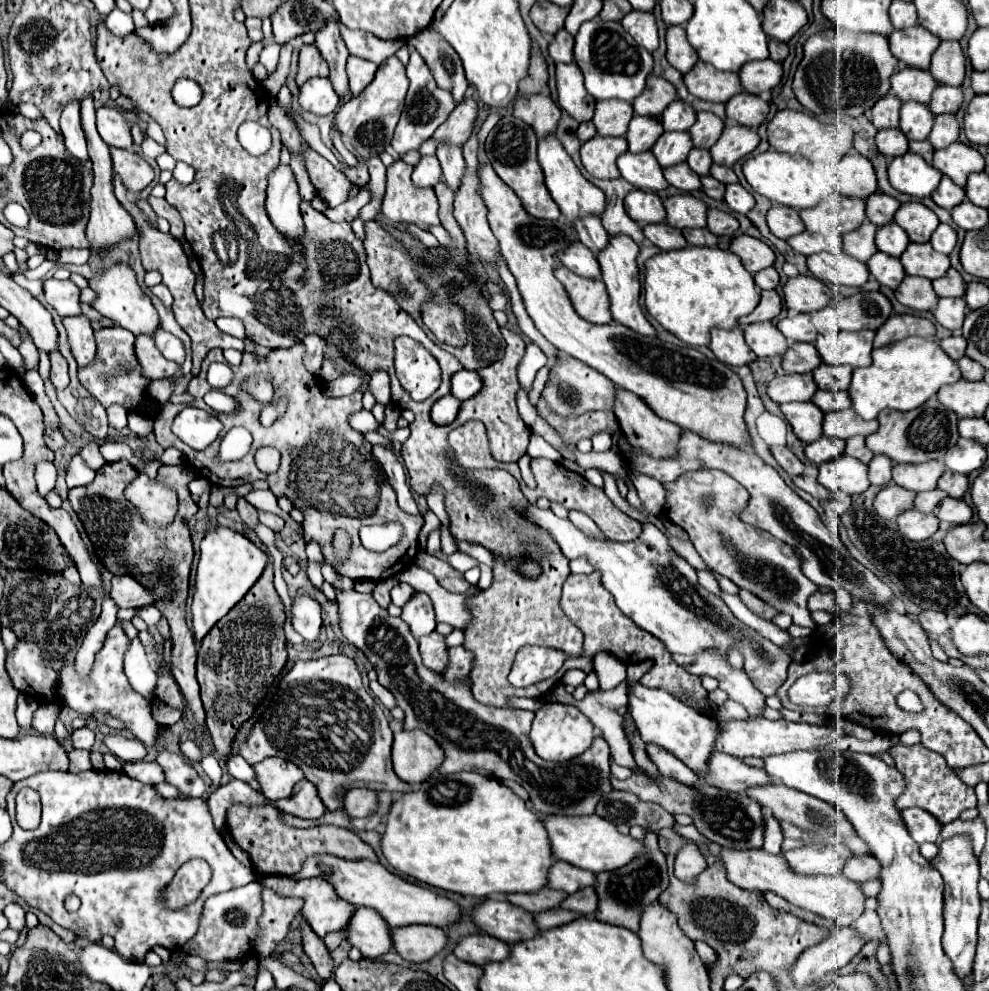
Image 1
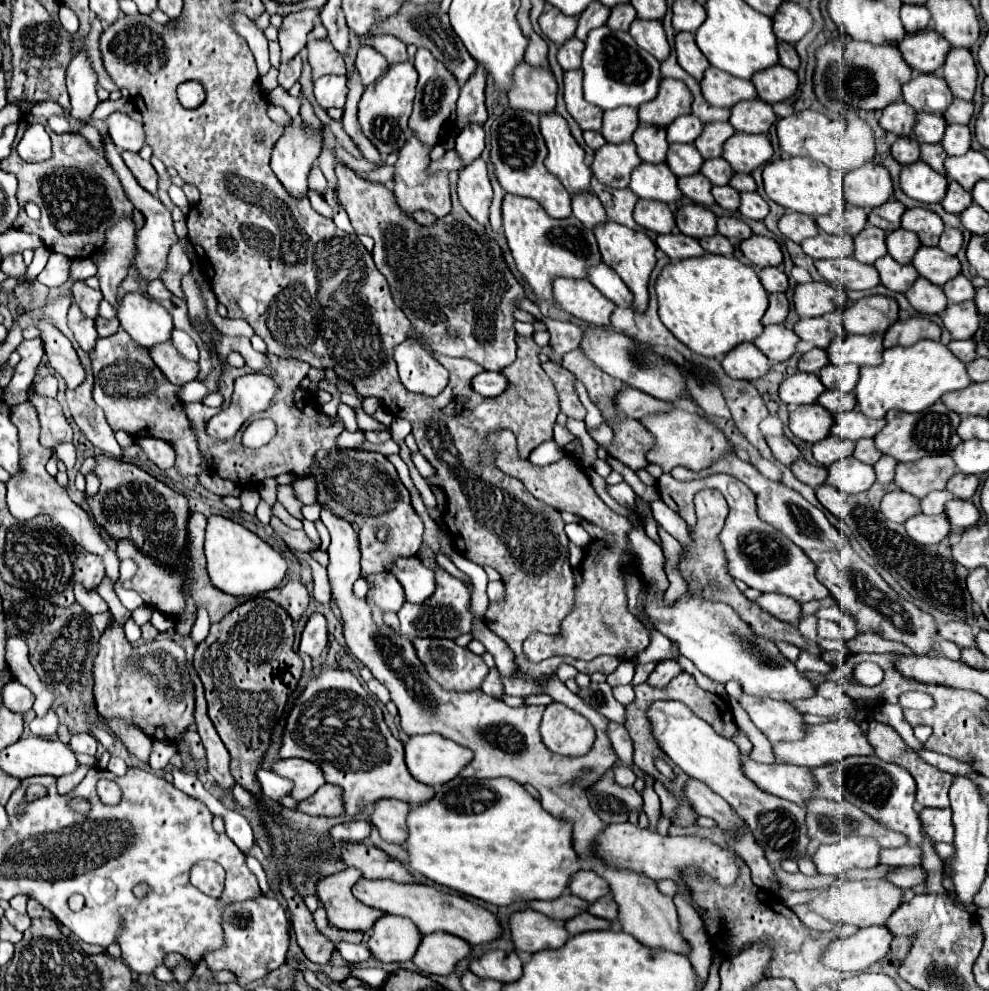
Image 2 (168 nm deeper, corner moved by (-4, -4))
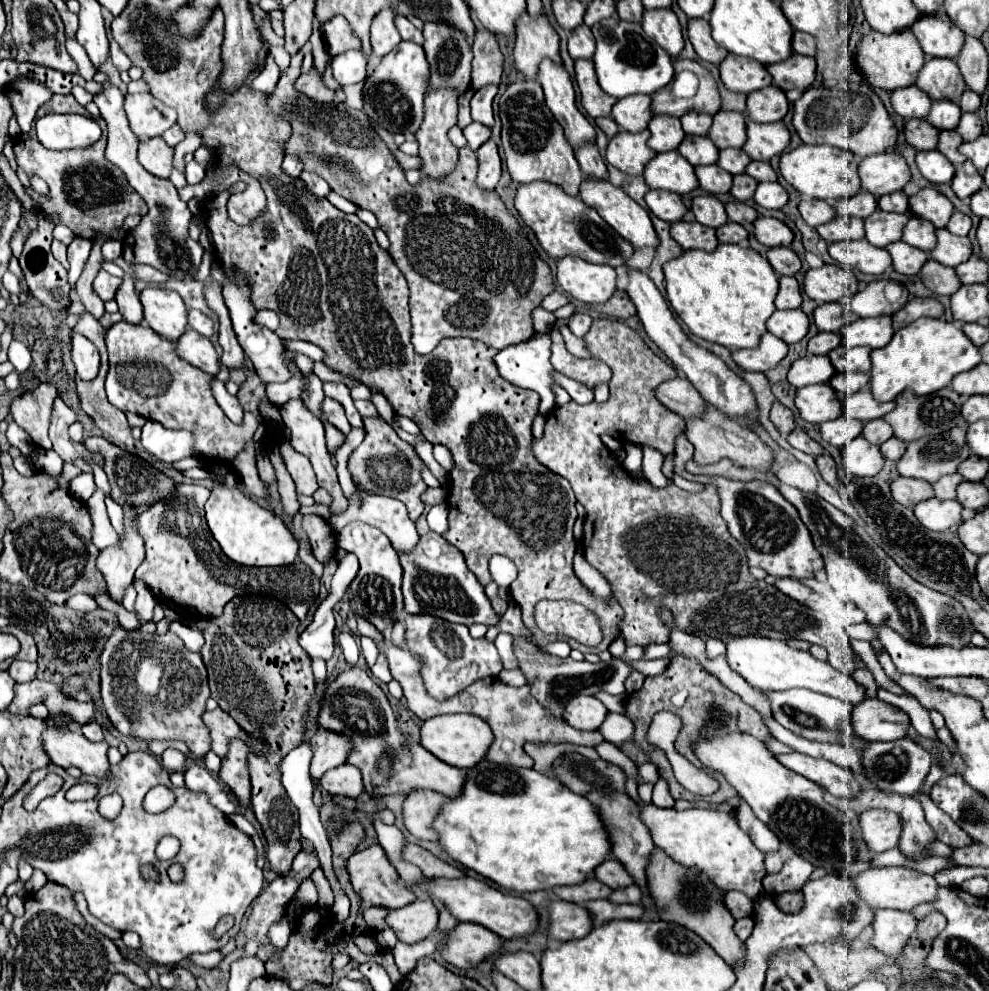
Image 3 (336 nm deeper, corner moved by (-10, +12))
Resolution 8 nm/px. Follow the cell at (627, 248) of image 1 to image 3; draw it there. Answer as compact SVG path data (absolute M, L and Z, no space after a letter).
M582 180L580 198L584 204L594 208L622 238L632 242L632 246L636 250L640 250L644 246L652 246L652 248L658 246L658 236L654 232L654 226L650 222L648 212L640 204L636 204L622 188L612 186L608 180Z

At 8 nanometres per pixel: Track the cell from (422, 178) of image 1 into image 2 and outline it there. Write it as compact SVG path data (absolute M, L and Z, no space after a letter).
M450 150L450 152L446 152L440 160L434 160L434 162L430 162L428 164L428 168L426 168L426 174L438 174L438 172L442 172L442 170L458 170L462 166L462 162L460 162L460 158Z

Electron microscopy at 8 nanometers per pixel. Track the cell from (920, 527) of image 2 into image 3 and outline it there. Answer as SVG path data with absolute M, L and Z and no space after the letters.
M938 498L920 502L914 508L918 522L934 532L944 532L952 526L958 526L962 522L960 512L962 512L962 504L958 504L956 500L938 500Z

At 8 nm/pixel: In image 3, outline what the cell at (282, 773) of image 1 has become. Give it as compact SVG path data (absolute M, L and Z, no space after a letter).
M318 728L310 738L310 744L314 752L310 774L314 780L320 780L326 770L344 764L350 754L350 740L346 740L346 736L338 736L338 732L326 732L326 728Z

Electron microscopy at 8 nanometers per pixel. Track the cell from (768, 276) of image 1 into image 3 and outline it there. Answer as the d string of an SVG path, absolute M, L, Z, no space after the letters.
M784 246L770 248L766 256L778 276L794 276L802 266L800 258L790 248L784 248Z

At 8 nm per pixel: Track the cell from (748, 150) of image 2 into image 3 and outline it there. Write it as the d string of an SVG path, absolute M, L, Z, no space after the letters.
M748 120L746 122L748 130L748 140L742 146L742 150L752 158L752 160L764 160L768 162L772 156L782 154L784 148L790 144L790 130L786 128L784 122L774 122L774 124L758 124Z

